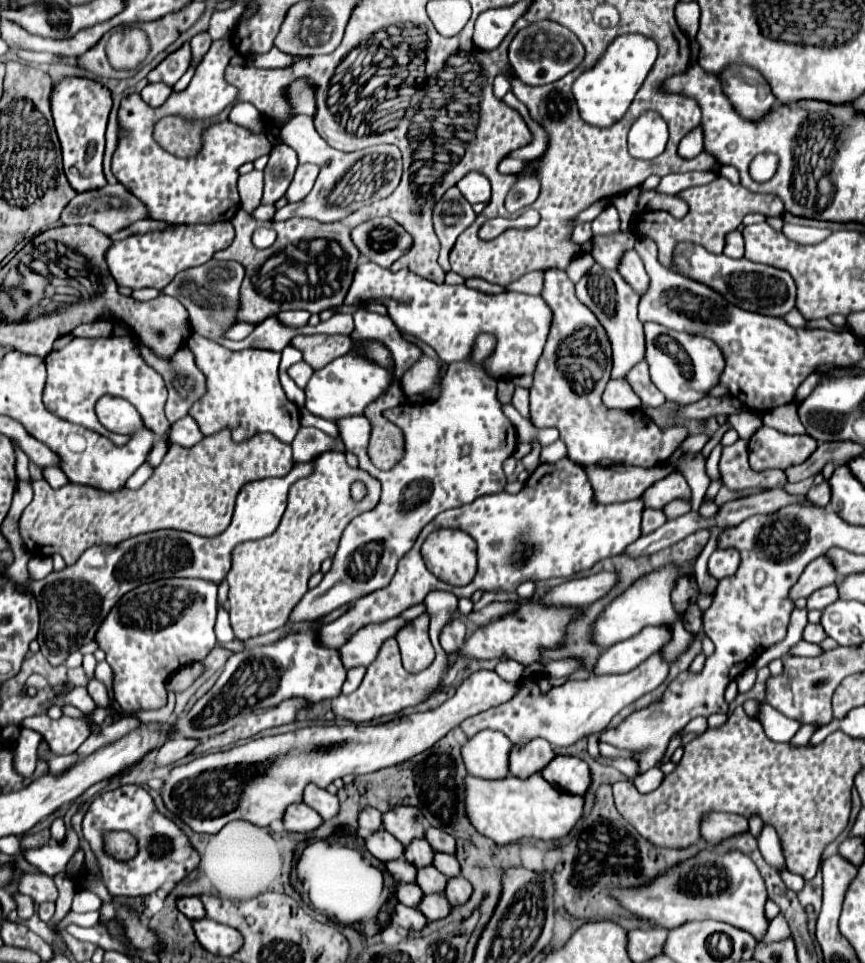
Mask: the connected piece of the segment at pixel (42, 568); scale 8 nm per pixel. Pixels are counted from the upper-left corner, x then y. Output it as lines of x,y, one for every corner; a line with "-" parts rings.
35,555
28,562
28,571
33,579
43,579
53,571
53,562
50,556

